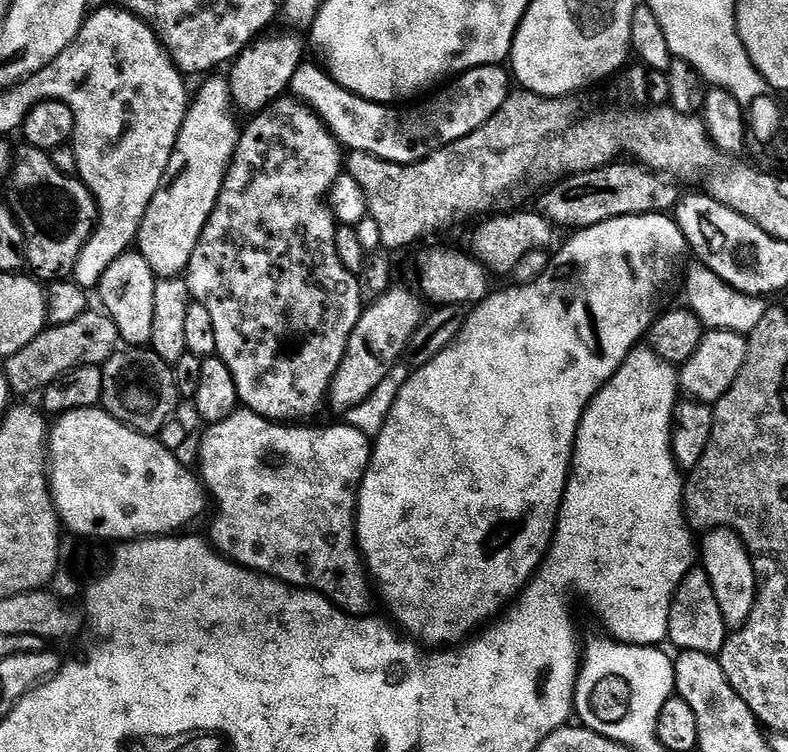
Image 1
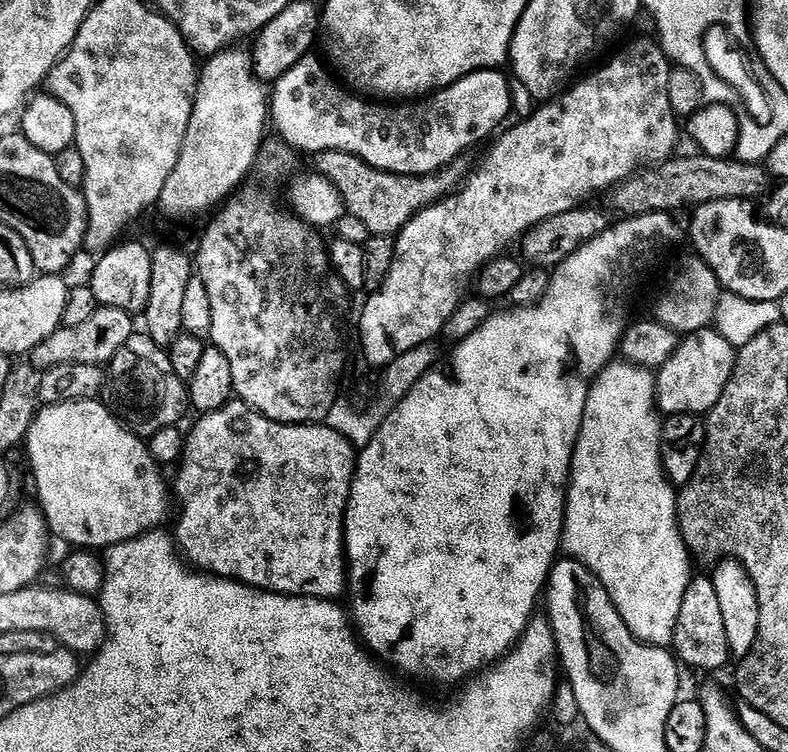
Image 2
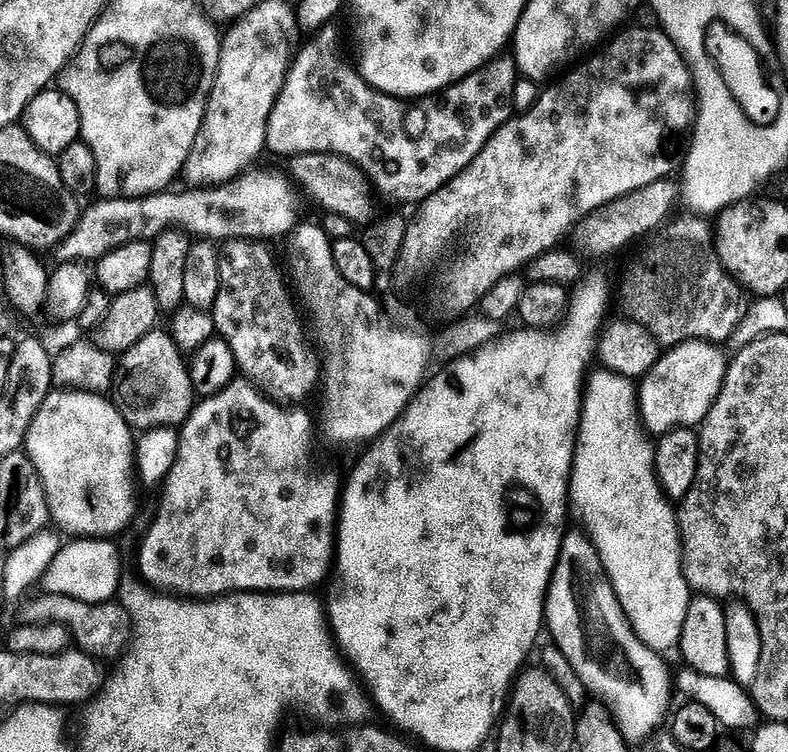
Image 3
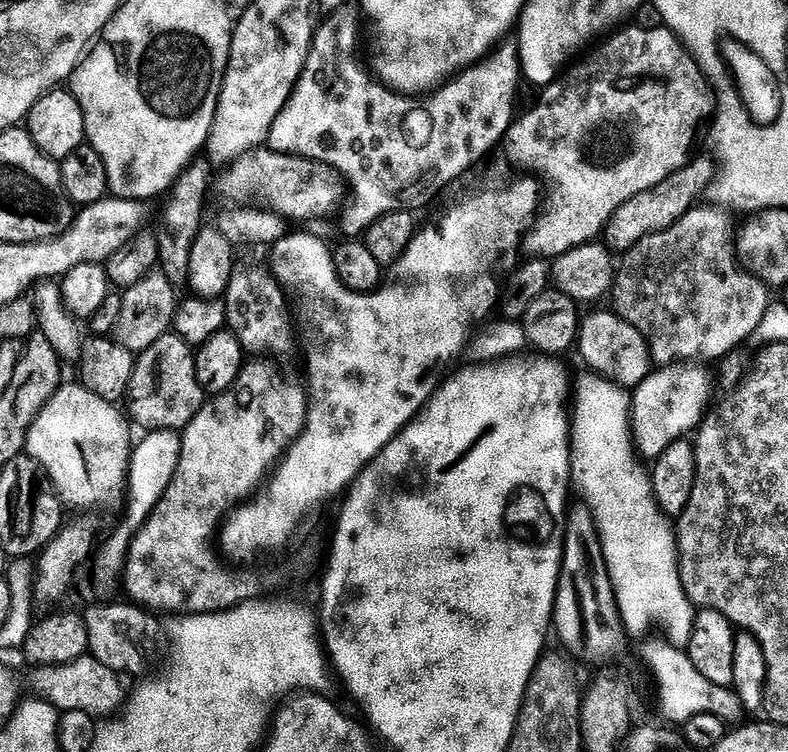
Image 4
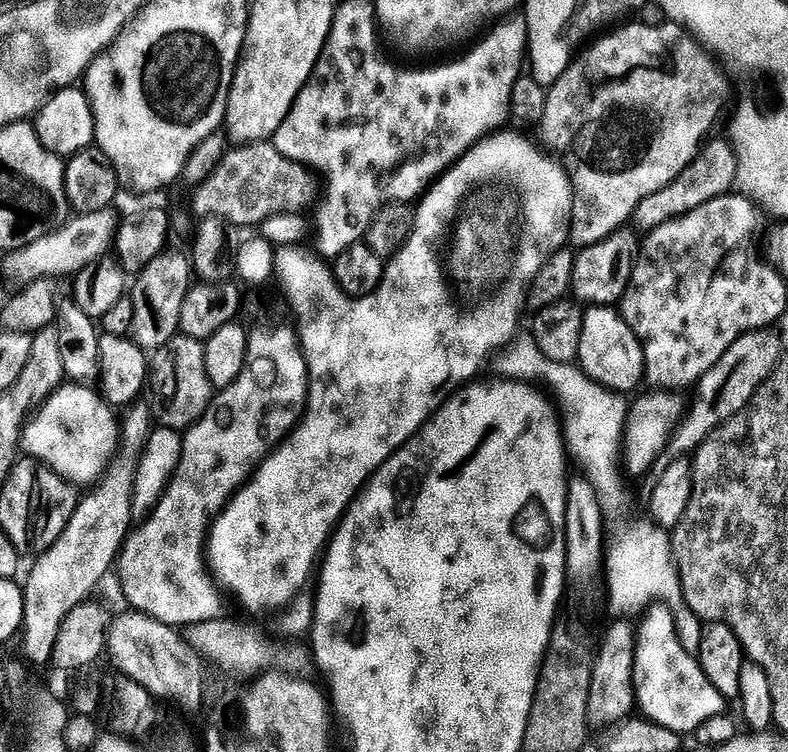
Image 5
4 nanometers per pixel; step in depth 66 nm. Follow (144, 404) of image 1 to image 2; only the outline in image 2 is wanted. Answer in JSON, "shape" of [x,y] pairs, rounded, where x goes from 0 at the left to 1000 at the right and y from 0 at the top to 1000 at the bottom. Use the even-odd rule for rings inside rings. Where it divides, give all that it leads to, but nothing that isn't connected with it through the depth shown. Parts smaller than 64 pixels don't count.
{"shape":[[[169,444],[146,480],[136,485],[135,532],[147,557],[179,582],[225,568],[234,541],[241,537],[236,508],[221,495],[214,469],[185,444]]]}

